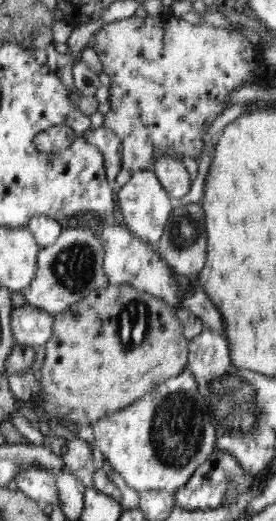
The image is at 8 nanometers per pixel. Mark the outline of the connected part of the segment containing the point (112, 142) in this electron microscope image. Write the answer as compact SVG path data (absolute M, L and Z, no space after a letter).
M104 127L85 130L83 135L103 153L107 180L109 184L115 186L117 174L122 169L121 139L117 137L115 131Z

